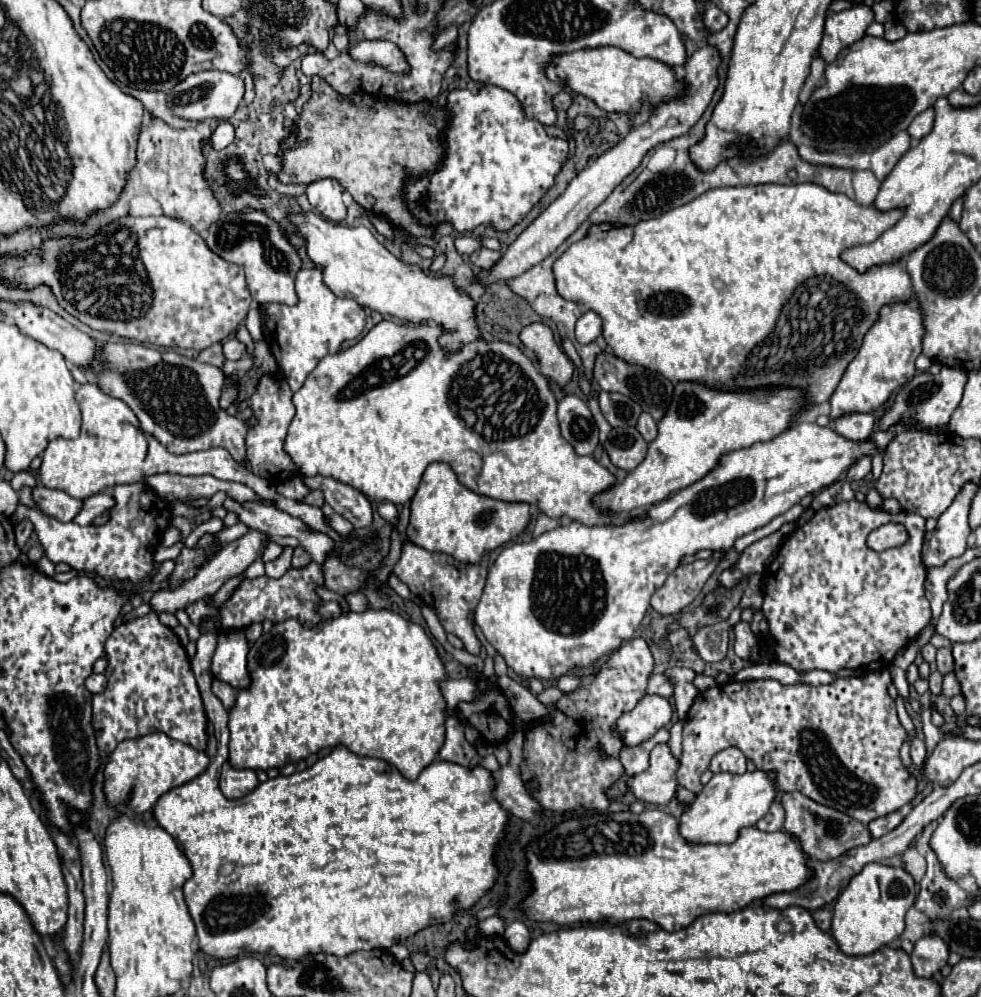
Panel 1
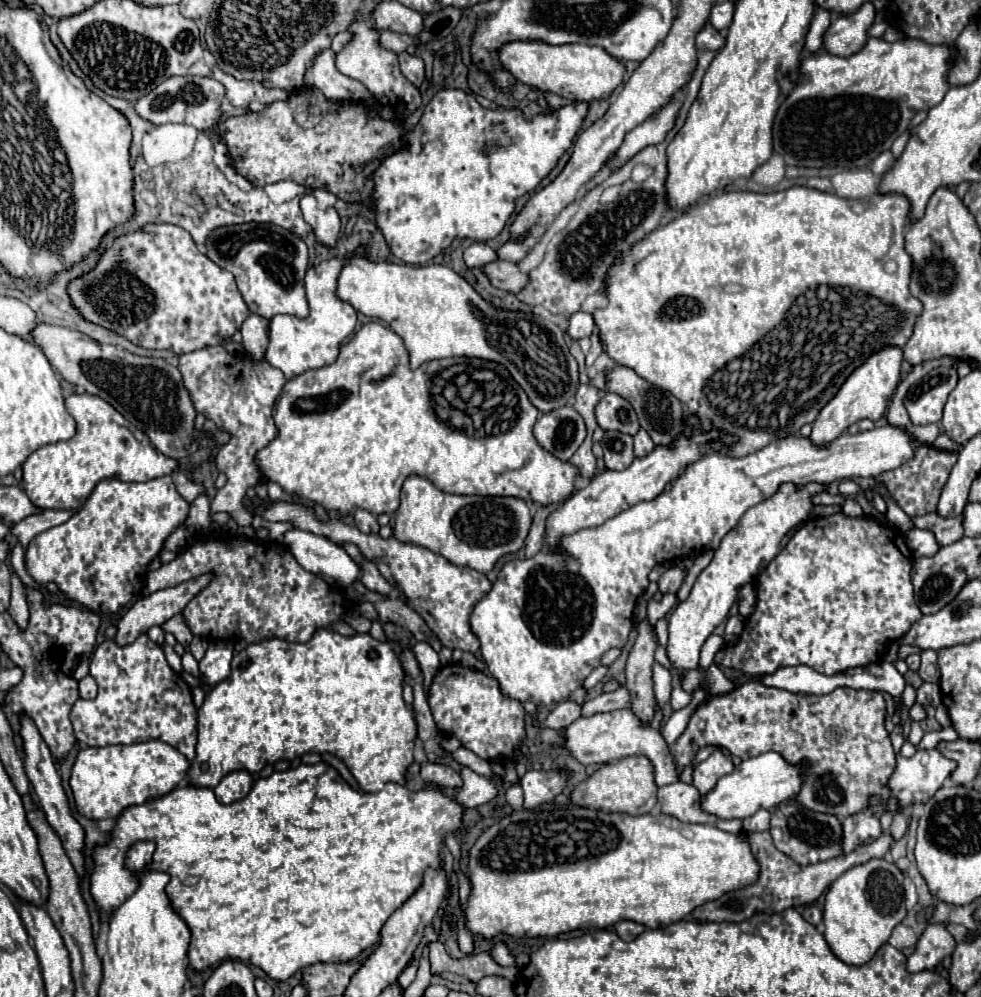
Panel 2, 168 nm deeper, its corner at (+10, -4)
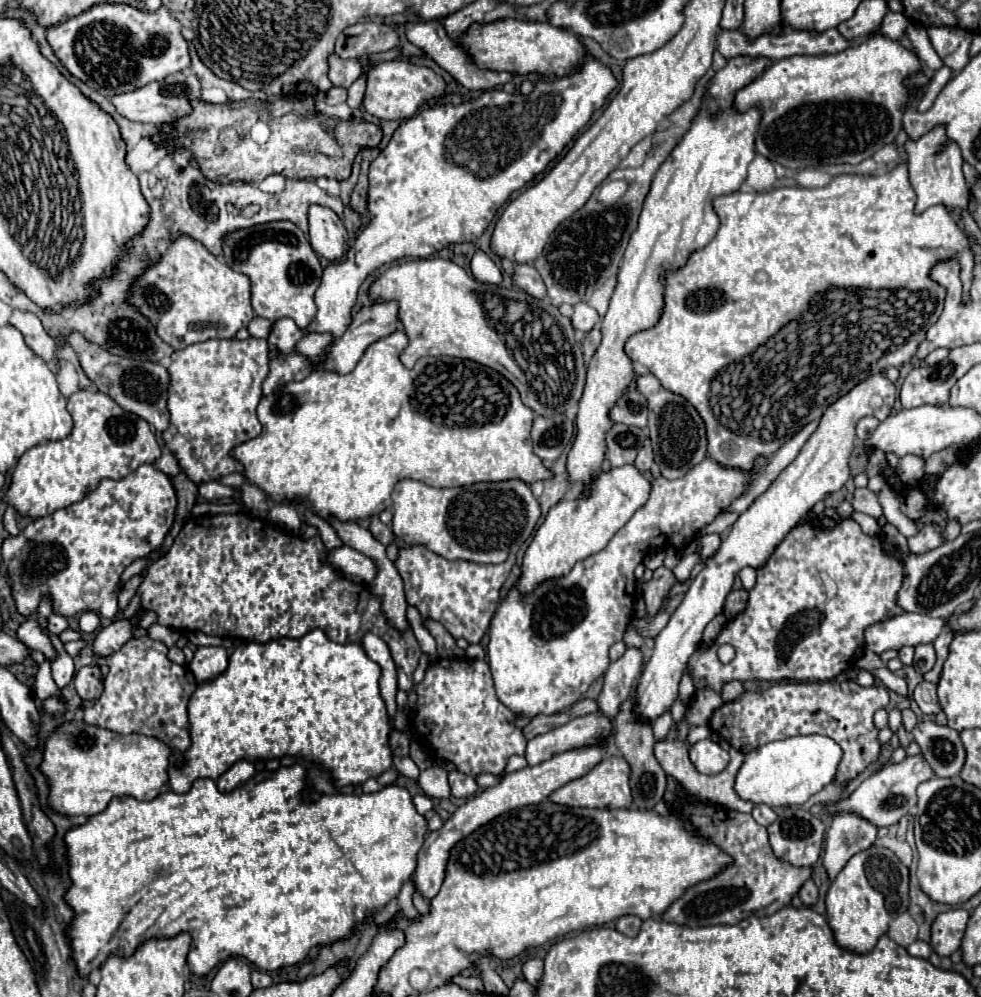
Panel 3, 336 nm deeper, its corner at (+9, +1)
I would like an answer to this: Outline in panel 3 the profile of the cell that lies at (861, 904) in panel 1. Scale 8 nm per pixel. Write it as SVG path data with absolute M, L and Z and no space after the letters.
M871 845L847 861L847 865L831 883L825 905L837 943L855 953L867 953L875 947L877 939L887 933L889 923L907 911L909 869L891 849Z

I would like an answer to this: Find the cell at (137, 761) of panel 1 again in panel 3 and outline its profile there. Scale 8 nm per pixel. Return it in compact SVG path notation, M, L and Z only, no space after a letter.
M65 721L53 729L53 733L45 739L43 761L39 771L47 777L49 797L47 805L59 815L97 815L107 807L113 797L131 795L139 801L151 801L159 795L159 789L167 783L167 763L171 749L165 743L159 743L155 737L147 735L119 735L109 729L87 725L85 721Z

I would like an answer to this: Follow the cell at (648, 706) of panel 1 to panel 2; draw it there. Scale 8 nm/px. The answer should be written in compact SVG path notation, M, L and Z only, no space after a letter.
M632 708L606 712L606 714L594 714L588 718L580 716L576 722L572 722L564 730L564 734L566 734L566 748L584 766L606 764L606 762L620 760L626 756L648 756L654 764L654 776L656 776L658 786L672 784L678 780L678 774L674 770L674 762L670 760L670 754L668 754L668 744L664 742L662 734L658 730L654 730L650 724L642 722L634 714Z

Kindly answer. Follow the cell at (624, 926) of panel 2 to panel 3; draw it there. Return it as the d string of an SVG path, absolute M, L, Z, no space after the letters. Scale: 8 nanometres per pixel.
M625 915L625 917L619 917L615 921L617 931L623 933L623 935L627 935L627 937L635 937L639 933L639 929L641 929L641 923L643 921L639 917L635 917L635 915Z

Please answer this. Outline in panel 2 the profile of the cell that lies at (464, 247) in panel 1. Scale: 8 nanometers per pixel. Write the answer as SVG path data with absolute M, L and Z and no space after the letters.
M476 242L472 246L468 246L464 250L464 262L468 268L476 268L476 266L482 266L482 264L488 264L490 260L496 260L496 252L486 246L484 242Z

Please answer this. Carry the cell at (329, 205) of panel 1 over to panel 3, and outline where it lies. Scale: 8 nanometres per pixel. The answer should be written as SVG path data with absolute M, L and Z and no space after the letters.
M309 207L309 241L317 255L327 261L339 261L349 249L349 235L343 221L327 207Z

